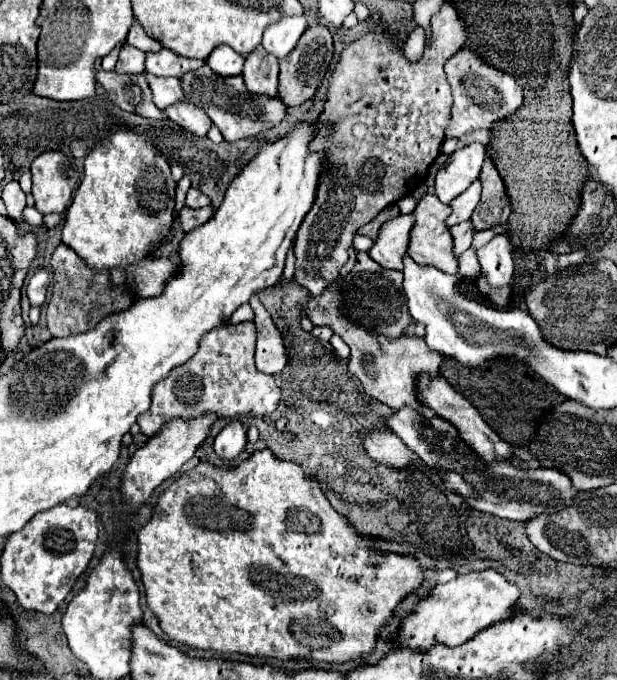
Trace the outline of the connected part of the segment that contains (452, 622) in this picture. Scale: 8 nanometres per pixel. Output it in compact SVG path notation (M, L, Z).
M488 568L480 572L468 572L464 576L456 576L446 584L438 584L432 588L430 596L422 600L414 612L410 612L402 628L398 632L398 642L406 648L432 648L434 644L456 646L472 638L476 632L508 620L518 612L516 600L520 598L520 588L504 578L502 572Z

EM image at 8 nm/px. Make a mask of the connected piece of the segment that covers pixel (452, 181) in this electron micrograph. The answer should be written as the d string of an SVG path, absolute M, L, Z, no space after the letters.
M478 142L456 150L448 162L436 172L436 196L450 204L458 194L462 194L474 180L478 180L480 168L486 160L486 148Z

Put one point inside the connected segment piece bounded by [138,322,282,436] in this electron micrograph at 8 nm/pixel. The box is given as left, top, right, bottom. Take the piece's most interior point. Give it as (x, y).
(221, 379)

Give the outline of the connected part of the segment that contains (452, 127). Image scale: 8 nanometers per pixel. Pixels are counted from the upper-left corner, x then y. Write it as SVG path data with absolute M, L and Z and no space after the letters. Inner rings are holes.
M460 50L446 62L448 84L452 88L452 120L446 126L448 138L462 138L474 130L490 130L496 122L508 118L516 112L516 106L510 106L510 86L518 82L494 68L488 68L474 52Z

